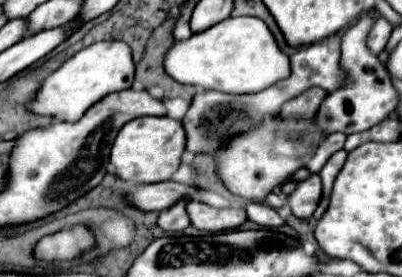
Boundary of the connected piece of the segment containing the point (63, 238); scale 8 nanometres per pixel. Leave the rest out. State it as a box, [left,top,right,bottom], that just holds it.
[34,223,96,261]

